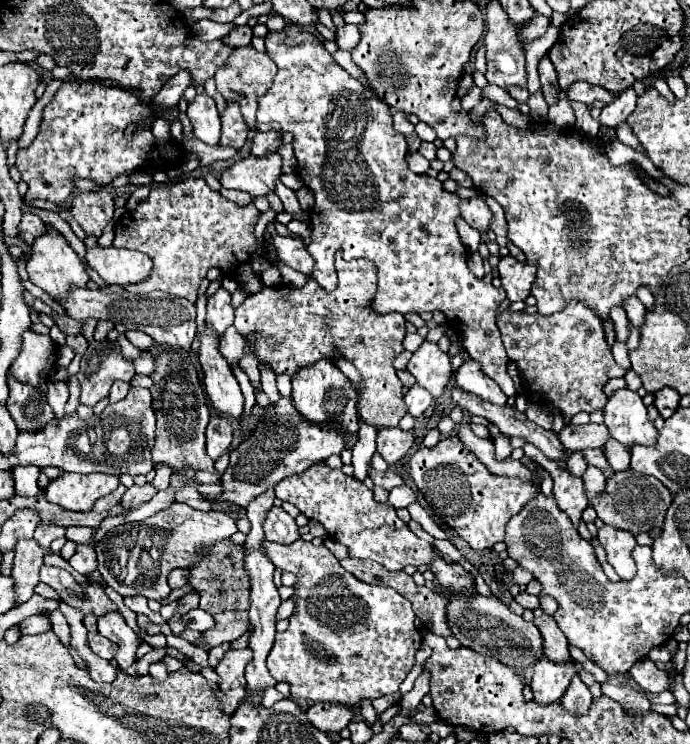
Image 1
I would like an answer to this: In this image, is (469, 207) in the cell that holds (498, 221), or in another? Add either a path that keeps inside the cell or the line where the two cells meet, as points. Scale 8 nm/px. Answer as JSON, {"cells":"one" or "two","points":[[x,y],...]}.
{"cells":"two","points":[[485,200],[487,206],[489,206],[491,212],[493,213],[493,217],[491,218],[490,223],[490,229]]}

